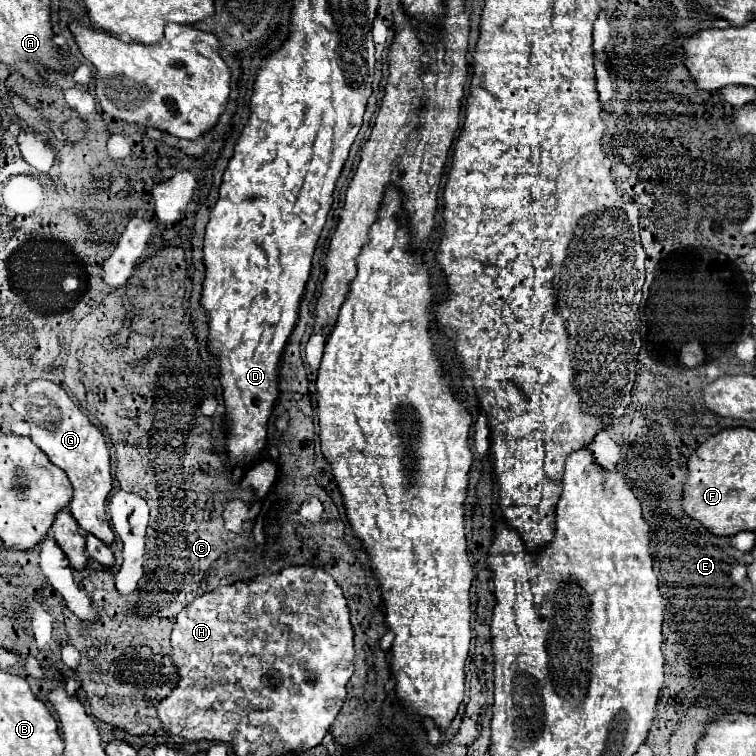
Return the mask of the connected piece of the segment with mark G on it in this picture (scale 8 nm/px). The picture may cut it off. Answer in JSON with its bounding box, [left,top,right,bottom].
[12,380,114,544]

